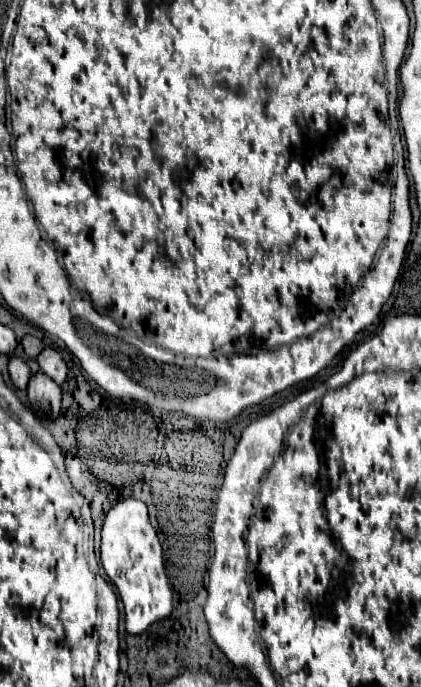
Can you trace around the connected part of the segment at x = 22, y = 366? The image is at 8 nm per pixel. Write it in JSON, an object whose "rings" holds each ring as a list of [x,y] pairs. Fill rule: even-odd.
{"rings":[[[11,356],[11,360],[9,360],[9,376],[11,376],[11,382],[13,382],[15,388],[25,390],[27,382],[31,378],[31,370],[29,370],[29,366],[21,358]]]}

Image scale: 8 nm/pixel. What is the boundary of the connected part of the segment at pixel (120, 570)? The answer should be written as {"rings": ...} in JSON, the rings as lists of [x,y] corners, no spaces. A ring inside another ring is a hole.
{"rings":[[[127,498],[117,502],[105,516],[101,530],[101,564],[105,574],[119,590],[125,608],[127,634],[143,634],[155,622],[167,620],[173,612],[173,588],[165,574],[163,548],[155,528],[149,522],[147,506],[141,500]]]}

